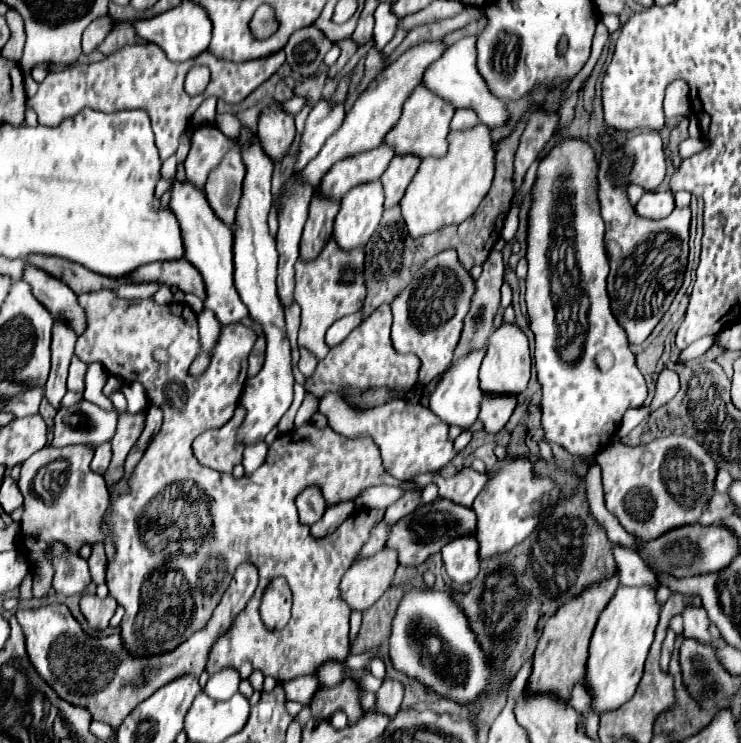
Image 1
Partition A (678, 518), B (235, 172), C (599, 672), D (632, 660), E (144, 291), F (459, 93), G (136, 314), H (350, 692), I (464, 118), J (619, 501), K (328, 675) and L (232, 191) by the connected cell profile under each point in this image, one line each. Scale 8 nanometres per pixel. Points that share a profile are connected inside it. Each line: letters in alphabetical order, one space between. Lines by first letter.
A J
B L
C D
E
F
G
H
I
K

